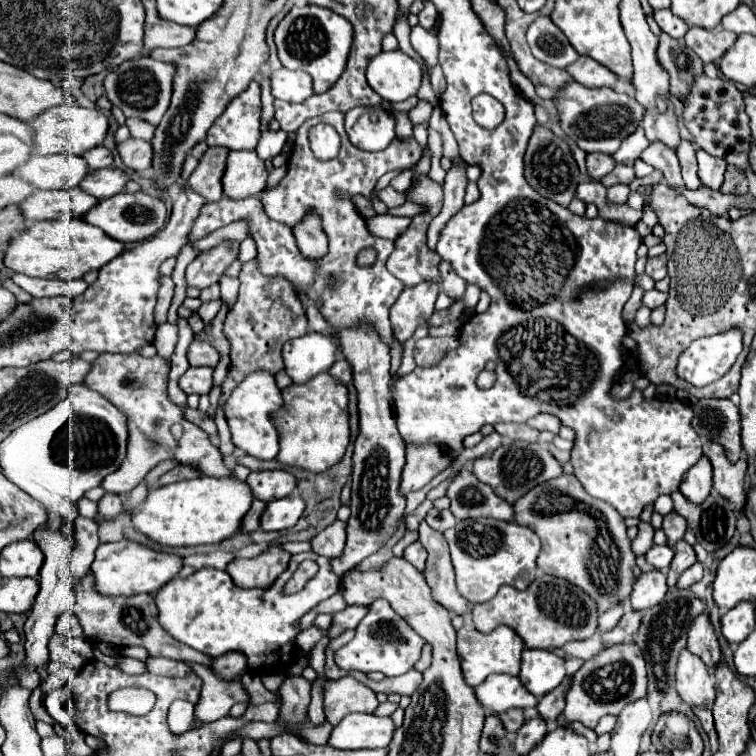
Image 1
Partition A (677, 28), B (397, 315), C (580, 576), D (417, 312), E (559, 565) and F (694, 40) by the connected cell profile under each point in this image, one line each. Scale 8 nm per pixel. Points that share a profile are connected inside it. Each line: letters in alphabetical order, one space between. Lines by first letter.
A
B D
C E
F

